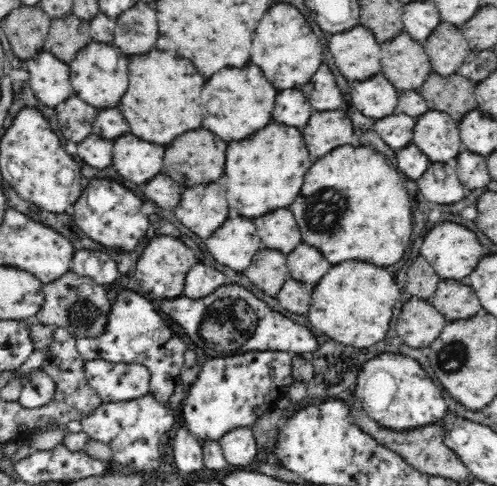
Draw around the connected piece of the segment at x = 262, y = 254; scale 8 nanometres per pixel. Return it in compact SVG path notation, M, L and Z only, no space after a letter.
M262 248L246 268L246 276L268 296L275 296L282 284L290 278L287 254L279 250Z

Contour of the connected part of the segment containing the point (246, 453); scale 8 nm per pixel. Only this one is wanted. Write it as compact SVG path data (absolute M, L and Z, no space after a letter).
M247 427L228 430L218 442L224 458L233 466L250 464L258 452L252 429Z

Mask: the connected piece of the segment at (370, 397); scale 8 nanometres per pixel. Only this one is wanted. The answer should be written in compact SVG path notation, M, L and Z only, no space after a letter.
M378 354L376 358L368 360L362 368L360 368L360 376L356 382L356 392L352 396L358 401L368 416L379 422L382 426L392 430L412 430L418 426L432 425L432 422L439 421L444 418L450 411L450 407L446 407L444 397L447 396L444 389L440 390L438 384L434 384L434 380L426 374L422 366L404 354Z

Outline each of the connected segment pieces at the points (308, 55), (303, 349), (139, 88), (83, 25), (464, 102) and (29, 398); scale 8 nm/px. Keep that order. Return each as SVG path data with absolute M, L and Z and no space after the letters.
M290 4L272 6L256 26L254 50L250 60L256 66L260 66L266 78L280 90L296 88L300 84L310 82L314 72L322 64L322 58L324 58L324 50L320 46L320 40L312 32L310 24L304 20L304 16Z
M222 284L204 296L204 298L180 297L168 298L157 302L162 311L182 326L188 336L204 352L214 358L226 358L241 355L250 351L280 350L295 355L305 355L318 348L314 334L306 325L298 324L290 318L276 312L249 291L243 285Z
M152 48L146 54L130 56L130 86L122 96L118 108L130 124L132 134L156 144L168 144L176 136L202 126L200 88L204 76L190 60L178 58L170 50Z
M72 14L52 19L48 35L45 49L65 63L69 63L87 42L92 41L88 22Z
M432 72L422 86L416 89L420 93L430 109L439 110L449 114L455 121L459 121L467 112L478 108L474 90L477 83L462 77L459 73L444 77Z
M42 368L31 371L26 378L27 382L22 387L19 403L24 408L36 408L48 404L56 390L52 378Z

